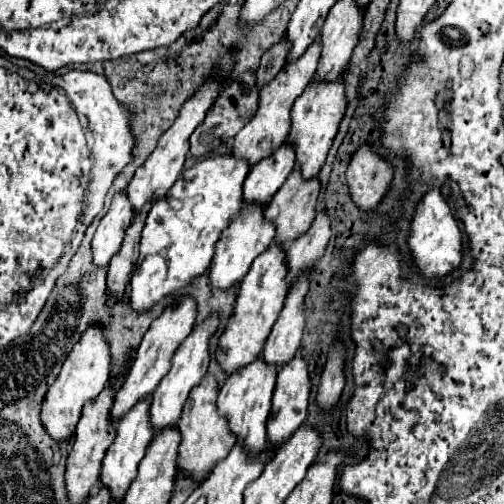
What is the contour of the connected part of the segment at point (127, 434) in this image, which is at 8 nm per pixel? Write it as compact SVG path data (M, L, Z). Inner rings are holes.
M149 397L141 399L141 403L133 405L133 411L127 411L121 421L117 421L117 437L113 445L107 449L107 455L103 459L103 469L101 469L101 483L113 493L113 499L117 497L123 499L129 483L137 475L137 463L143 459L145 449L153 441L153 431L149 431Z

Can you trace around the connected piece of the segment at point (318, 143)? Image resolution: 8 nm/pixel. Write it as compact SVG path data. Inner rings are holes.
M339 77L333 83L309 83L305 91L297 97L291 111L291 131L287 141L295 143L297 163L295 167L303 173L305 179L315 177L325 163L327 151L333 145L333 139L339 131L339 123L347 111L347 95L345 95L345 79Z

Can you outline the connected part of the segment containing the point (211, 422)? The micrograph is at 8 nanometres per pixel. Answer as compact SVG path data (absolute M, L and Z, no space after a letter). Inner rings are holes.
M205 375L205 379L201 379L201 383L189 393L189 399L185 401L185 407L179 419L181 445L179 445L177 465L197 479L209 475L217 465L217 461L227 457L229 449L235 445L233 435L229 435L229 423L225 423L225 415L217 411L217 405L215 405L217 395L219 395L217 379L211 375Z

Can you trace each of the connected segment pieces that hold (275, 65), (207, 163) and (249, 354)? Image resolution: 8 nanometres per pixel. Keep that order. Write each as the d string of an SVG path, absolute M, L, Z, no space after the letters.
M283 37L279 43L275 43L273 47L269 47L263 57L261 57L261 67L257 69L257 83L259 87L263 87L265 83L269 83L285 65L287 59L287 51L291 49L291 43Z
M231 151L225 155L201 157L195 161L193 167L183 171L181 177L173 183L173 187L169 189L169 199L161 199L153 205L141 233L141 255L137 261L137 271L133 273L131 279L129 301L135 311L143 313L151 309L165 295L185 289L193 281L193 277L197 277L209 267L221 231L231 223L231 219L243 207L243 181L247 173L249 173L249 163L245 159L237 159Z
M273 241L269 245L269 251L263 251L261 257L257 257L241 281L235 311L225 327L225 333L219 339L217 359L227 375L237 371L243 365L249 365L259 357L263 351L265 339L271 333L271 327L275 319L279 317L279 311L283 309L283 301L287 297L287 267L285 267L285 245Z

